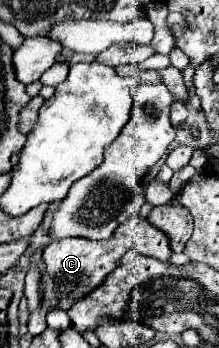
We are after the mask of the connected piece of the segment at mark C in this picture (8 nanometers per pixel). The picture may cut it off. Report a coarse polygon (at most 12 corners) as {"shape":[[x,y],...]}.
{"shape":[[136,214],[108,240],[44,250],[46,306],[68,310],[126,250],[168,262],[170,238]]}

